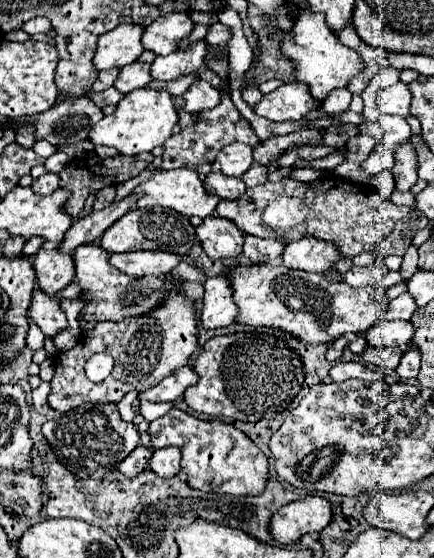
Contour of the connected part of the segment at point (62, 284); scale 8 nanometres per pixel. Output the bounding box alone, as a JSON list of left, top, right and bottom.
[33,246,75,294]

